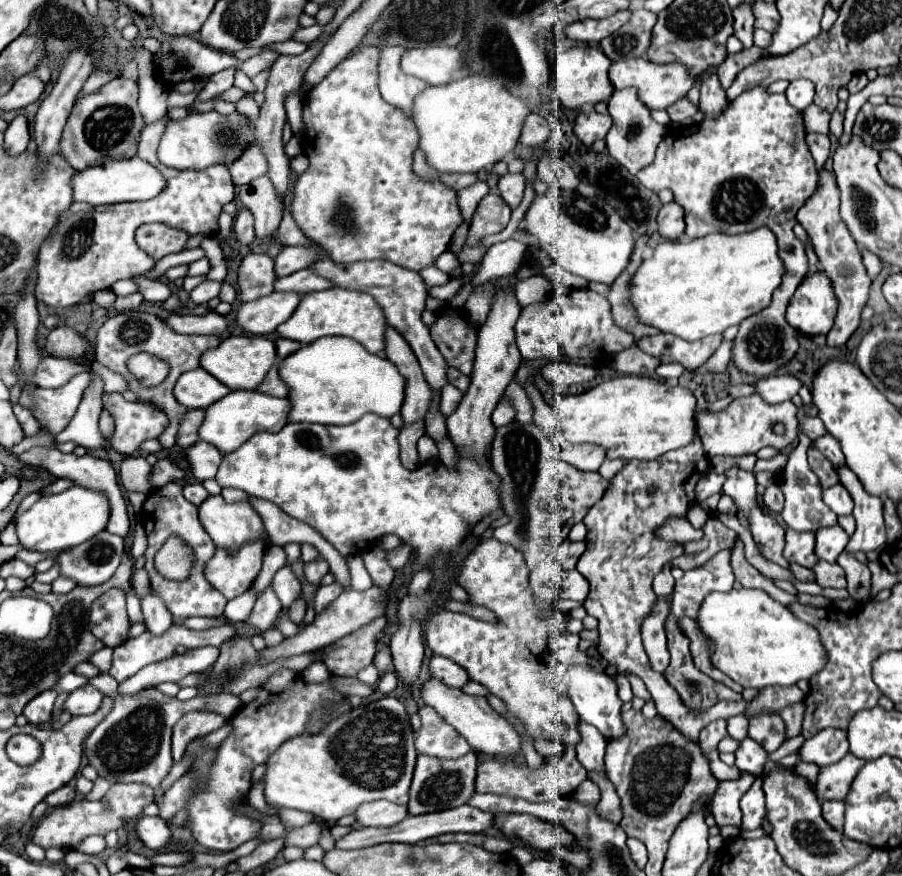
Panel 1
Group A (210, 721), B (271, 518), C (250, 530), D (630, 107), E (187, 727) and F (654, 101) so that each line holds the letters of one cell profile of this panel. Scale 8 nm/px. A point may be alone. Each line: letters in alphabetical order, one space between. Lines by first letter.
A E
B
C
D
F

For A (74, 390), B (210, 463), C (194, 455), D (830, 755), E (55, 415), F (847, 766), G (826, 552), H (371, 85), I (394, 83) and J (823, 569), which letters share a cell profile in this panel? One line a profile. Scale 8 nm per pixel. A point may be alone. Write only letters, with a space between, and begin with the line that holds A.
A E
B C
D
F
G
H
I
J

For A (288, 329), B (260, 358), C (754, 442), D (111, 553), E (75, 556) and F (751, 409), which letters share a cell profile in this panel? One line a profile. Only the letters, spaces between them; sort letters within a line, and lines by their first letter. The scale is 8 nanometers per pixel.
A
B
C F
D E

